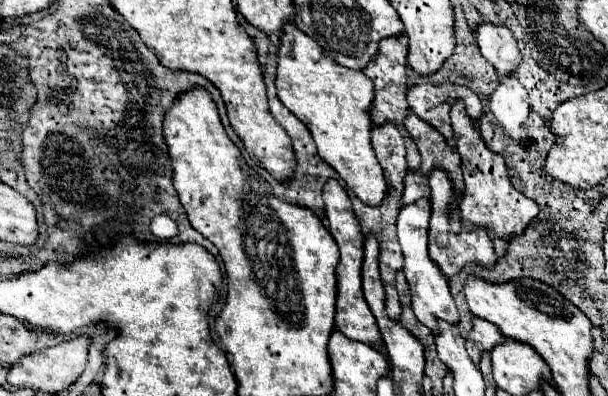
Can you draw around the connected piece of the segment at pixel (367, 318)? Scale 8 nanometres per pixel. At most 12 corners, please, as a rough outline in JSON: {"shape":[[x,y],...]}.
{"shape":[[336,180],[322,192],[340,248],[336,330],[382,348],[362,294],[364,236]]}

